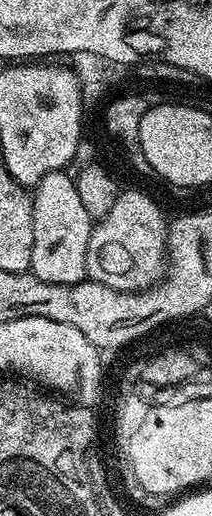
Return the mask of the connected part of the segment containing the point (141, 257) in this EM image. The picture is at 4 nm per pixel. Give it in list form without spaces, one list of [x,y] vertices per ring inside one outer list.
[[[122,189],[111,212],[93,227],[87,244],[86,275],[112,290],[140,292],[162,281],[166,262],[167,218],[143,191]]]

